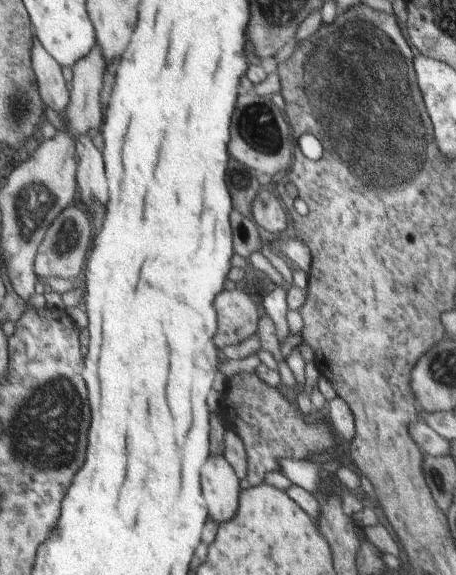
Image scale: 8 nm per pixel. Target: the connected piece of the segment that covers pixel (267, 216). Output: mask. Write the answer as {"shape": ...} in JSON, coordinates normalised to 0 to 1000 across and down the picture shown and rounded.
{"shape":[[[572,329],[550,351],[550,381],[599,410],[629,397],[625,367],[616,362],[610,343]]]}

